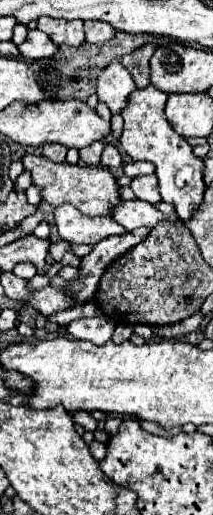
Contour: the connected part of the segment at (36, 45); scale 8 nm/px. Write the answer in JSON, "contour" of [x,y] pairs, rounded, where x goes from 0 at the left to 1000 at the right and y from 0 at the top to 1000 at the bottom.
{"contour":[[[141,58],[122,82],[94,85],[85,93],[94,93],[94,105],[113,113],[141,113],[141,117],[235,113],[272,101],[272,89],[225,74],[225,66],[207,66],[188,58]]]}

